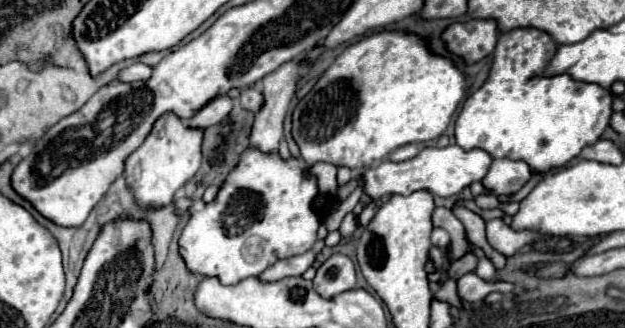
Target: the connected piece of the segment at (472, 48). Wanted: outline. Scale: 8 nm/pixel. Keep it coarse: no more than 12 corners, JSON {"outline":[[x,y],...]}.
{"outline":[[495,20],[449,24],[447,52],[475,64],[493,52]]}

